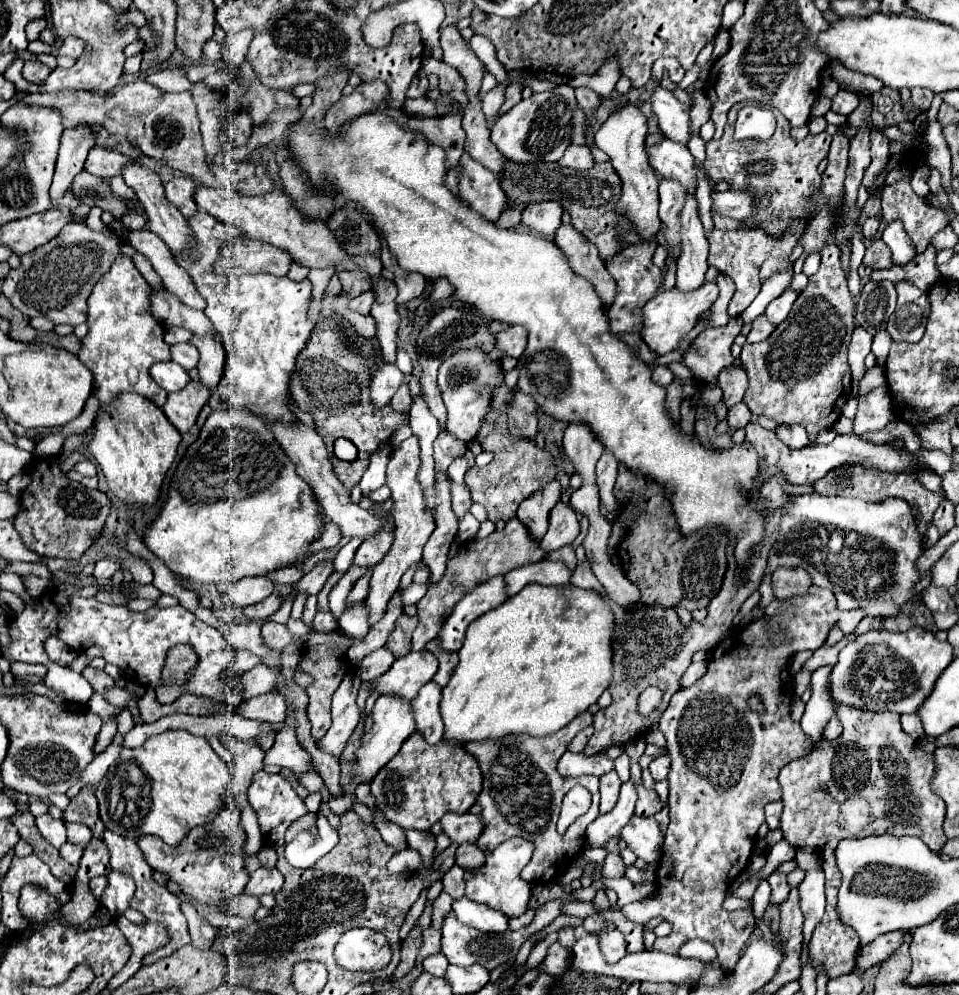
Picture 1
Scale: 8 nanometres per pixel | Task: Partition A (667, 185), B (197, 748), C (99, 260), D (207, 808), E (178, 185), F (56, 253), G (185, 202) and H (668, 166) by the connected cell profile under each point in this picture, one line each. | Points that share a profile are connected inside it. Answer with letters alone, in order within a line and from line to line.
A
B D
C F
E G
H

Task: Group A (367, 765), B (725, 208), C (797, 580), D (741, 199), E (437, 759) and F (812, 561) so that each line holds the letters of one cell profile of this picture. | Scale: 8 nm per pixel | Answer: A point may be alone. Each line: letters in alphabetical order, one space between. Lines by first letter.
A
B D
C
E
F

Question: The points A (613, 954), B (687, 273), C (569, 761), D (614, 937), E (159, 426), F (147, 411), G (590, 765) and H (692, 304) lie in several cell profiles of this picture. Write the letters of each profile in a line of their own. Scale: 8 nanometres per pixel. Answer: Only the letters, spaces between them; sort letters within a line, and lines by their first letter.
A D
B
C G
E F
H

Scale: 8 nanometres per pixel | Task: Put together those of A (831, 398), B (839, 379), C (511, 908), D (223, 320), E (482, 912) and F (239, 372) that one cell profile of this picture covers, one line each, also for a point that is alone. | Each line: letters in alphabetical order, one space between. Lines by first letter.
A B
C
D F
E

